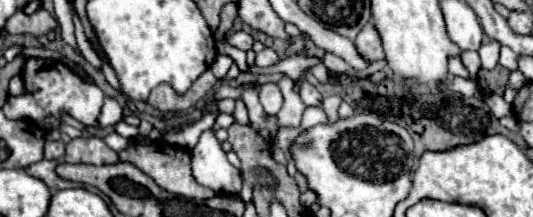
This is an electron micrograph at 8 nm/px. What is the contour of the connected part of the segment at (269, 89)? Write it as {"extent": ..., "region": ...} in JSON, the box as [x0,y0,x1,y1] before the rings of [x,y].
{"extent":[260,82,282,116],"region":[[[274,82],[262,84],[262,88],[260,88],[260,102],[262,102],[264,112],[268,116],[276,114],[282,108],[282,92],[280,92],[278,84],[274,84]]]}

